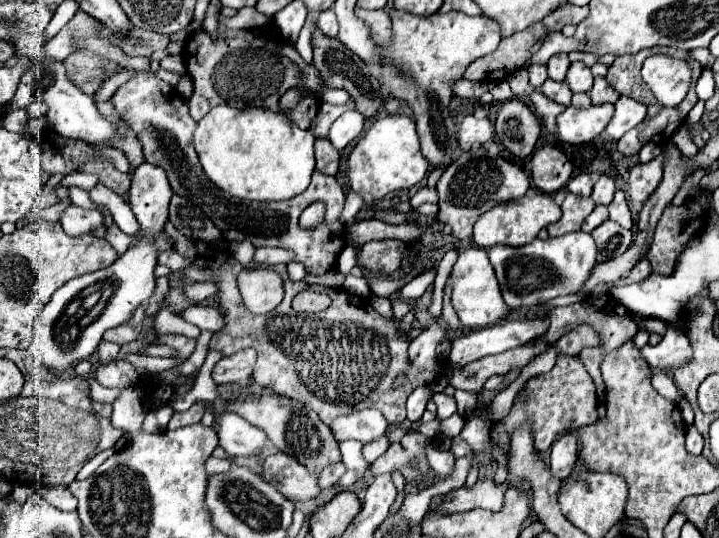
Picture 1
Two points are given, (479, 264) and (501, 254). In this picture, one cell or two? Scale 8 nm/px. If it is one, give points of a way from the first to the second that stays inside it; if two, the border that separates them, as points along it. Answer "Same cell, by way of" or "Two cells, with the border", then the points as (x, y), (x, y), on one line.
Two cells, with the border (486, 249), (490, 263), (493, 265), (498, 283), (500, 284), (500, 289), (505, 304), (507, 304), (507, 306), (509, 306), (509, 308), (512, 309)

